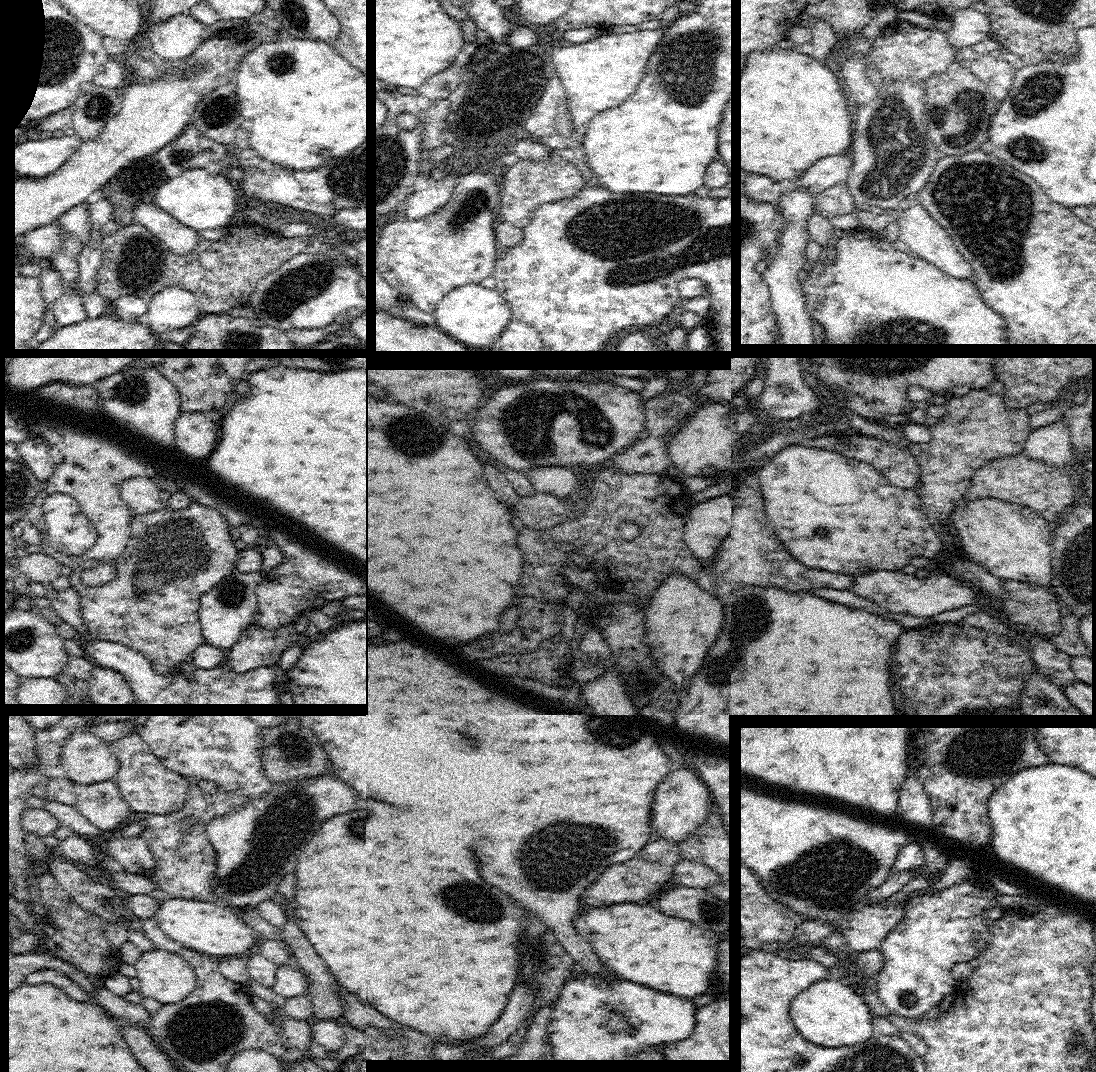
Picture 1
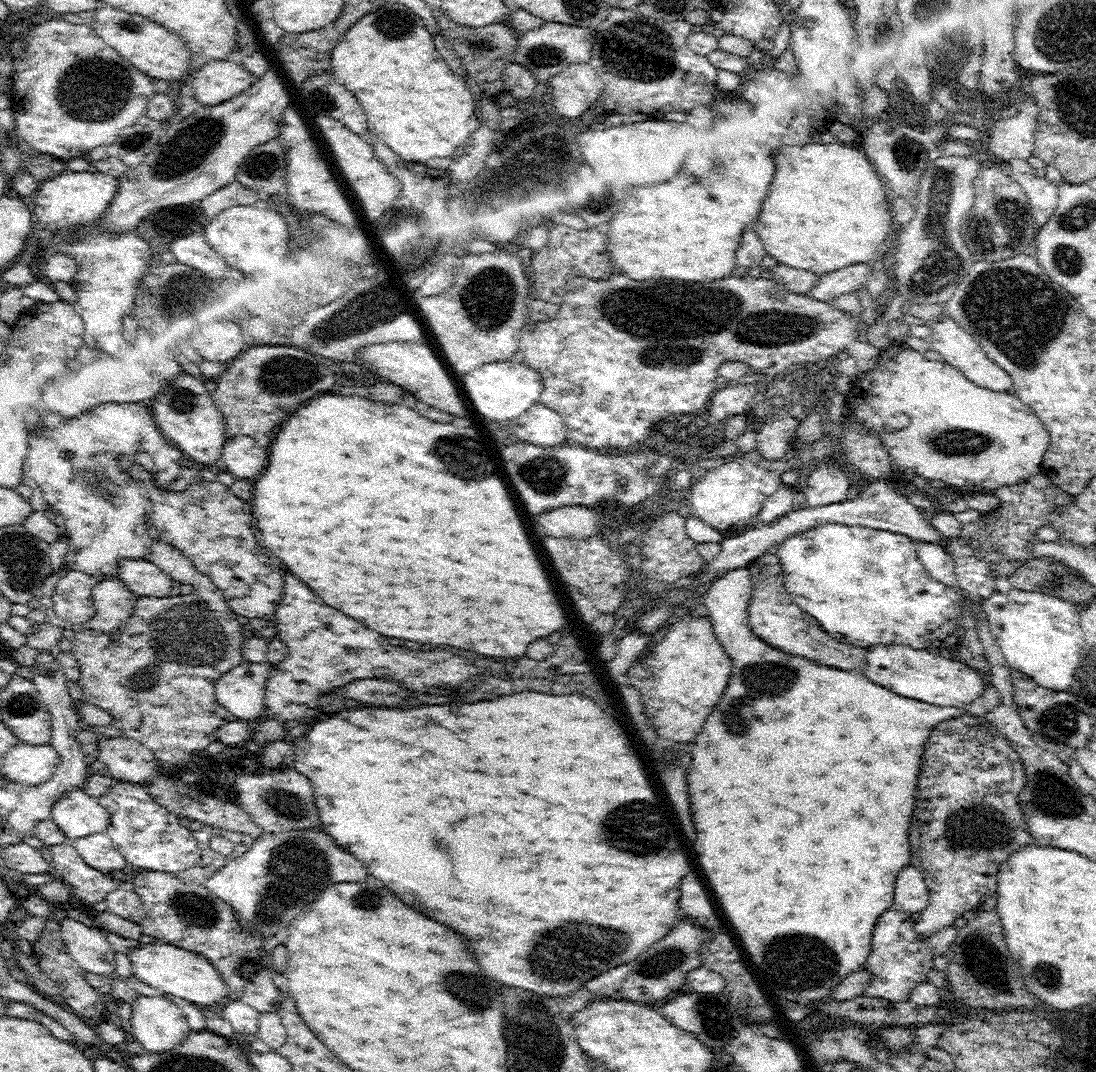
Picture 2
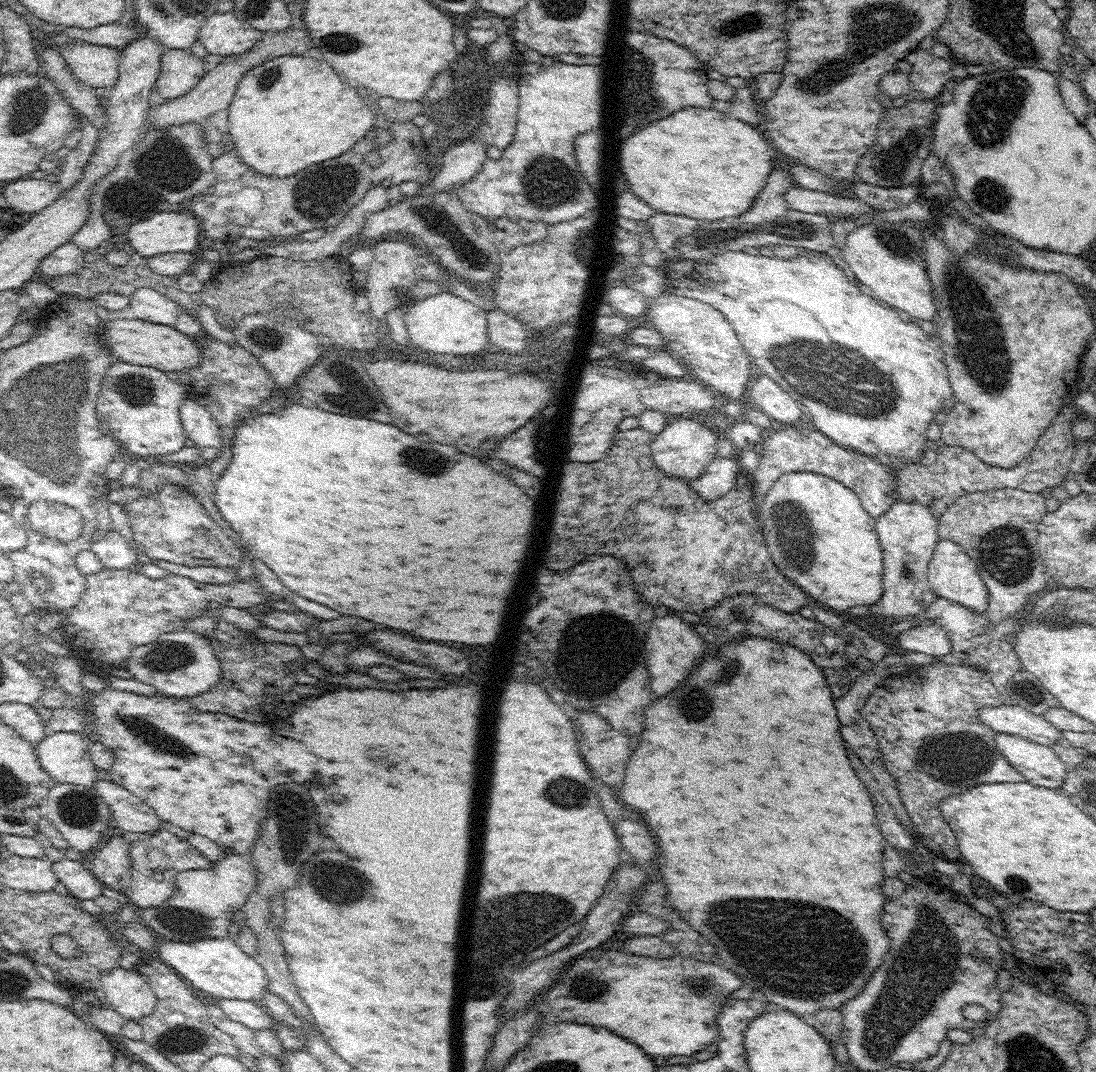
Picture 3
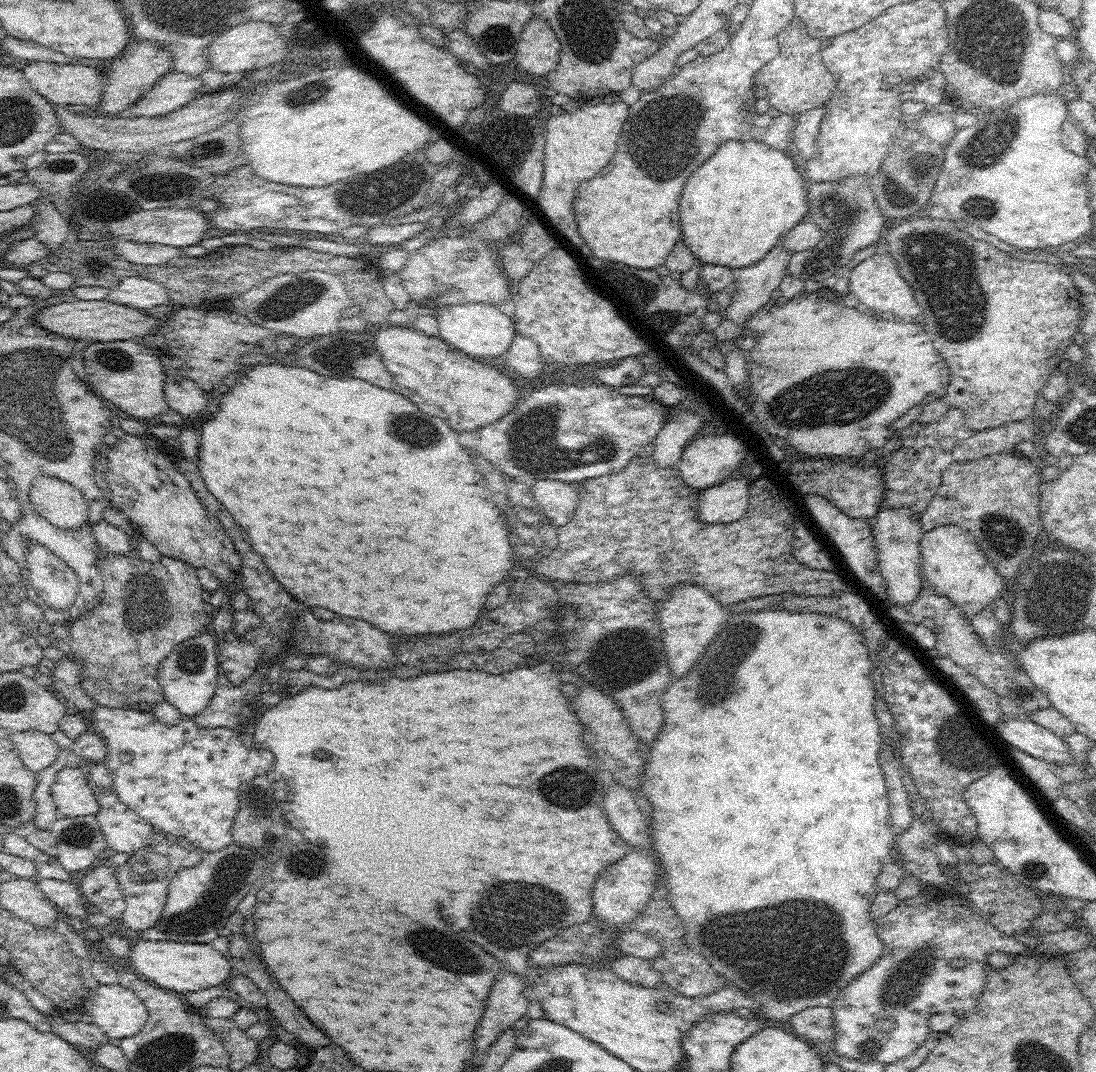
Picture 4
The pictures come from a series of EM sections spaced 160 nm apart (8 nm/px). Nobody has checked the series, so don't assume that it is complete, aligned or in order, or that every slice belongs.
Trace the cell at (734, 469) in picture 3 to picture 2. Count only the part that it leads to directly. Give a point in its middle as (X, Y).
(810, 830)

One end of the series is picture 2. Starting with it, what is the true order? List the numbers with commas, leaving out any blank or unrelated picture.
2, 1, 4, 3

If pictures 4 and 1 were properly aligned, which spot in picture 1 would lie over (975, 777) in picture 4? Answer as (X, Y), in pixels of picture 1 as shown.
(993, 784)

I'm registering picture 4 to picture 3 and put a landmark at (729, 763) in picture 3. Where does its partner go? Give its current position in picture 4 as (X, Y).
(744, 755)

